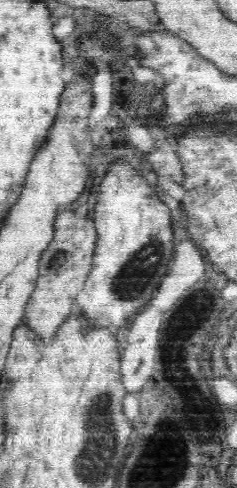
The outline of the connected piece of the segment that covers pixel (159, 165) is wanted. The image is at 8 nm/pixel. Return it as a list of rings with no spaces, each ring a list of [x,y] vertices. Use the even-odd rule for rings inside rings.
[[[149,125],[149,132],[155,138],[155,145],[147,154],[148,161],[153,163],[154,171],[161,171],[161,173],[156,173],[156,176],[169,177],[176,184],[183,185],[184,175],[181,173],[181,161],[179,161],[179,157],[175,153],[175,147],[167,141],[171,137],[171,133],[157,127],[157,125]]]

